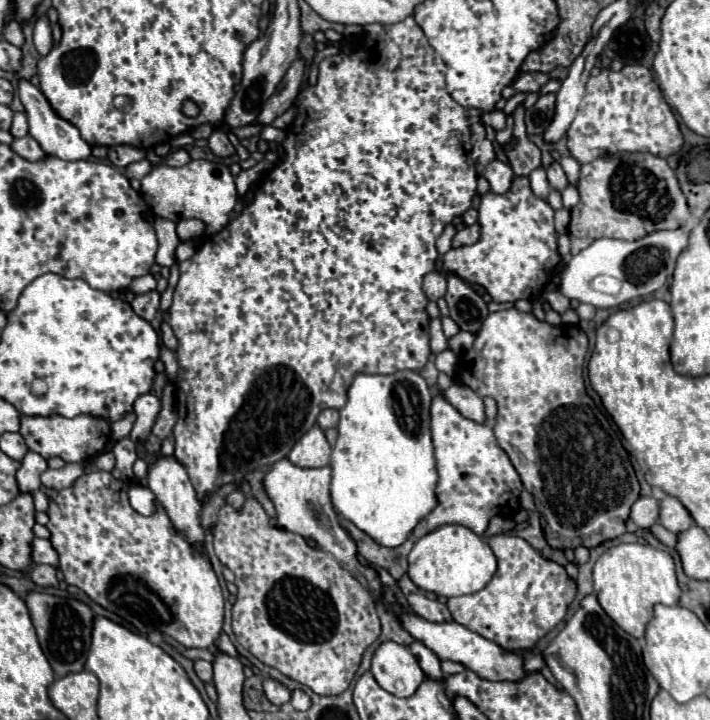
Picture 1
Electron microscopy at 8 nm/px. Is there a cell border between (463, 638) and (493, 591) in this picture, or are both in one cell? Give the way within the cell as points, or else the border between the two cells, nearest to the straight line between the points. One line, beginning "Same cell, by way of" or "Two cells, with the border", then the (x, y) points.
Two cells, with the border (453, 620), (464, 625), (467, 629), (489, 638), (489, 641), (497, 642), (497, 645), (512, 650)

